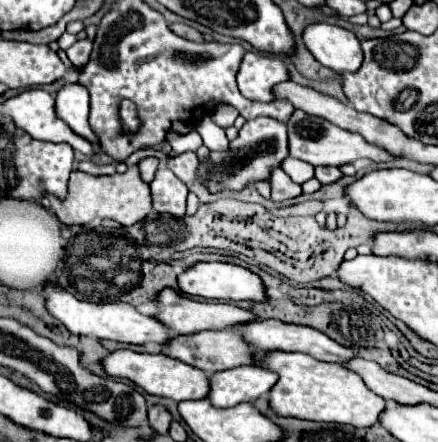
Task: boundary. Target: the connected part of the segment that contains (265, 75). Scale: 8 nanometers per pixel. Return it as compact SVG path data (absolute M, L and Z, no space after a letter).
M245 52L237 72L237 84L245 98L271 102L271 88L283 80L289 80L289 72L281 58L267 58L257 52Z

